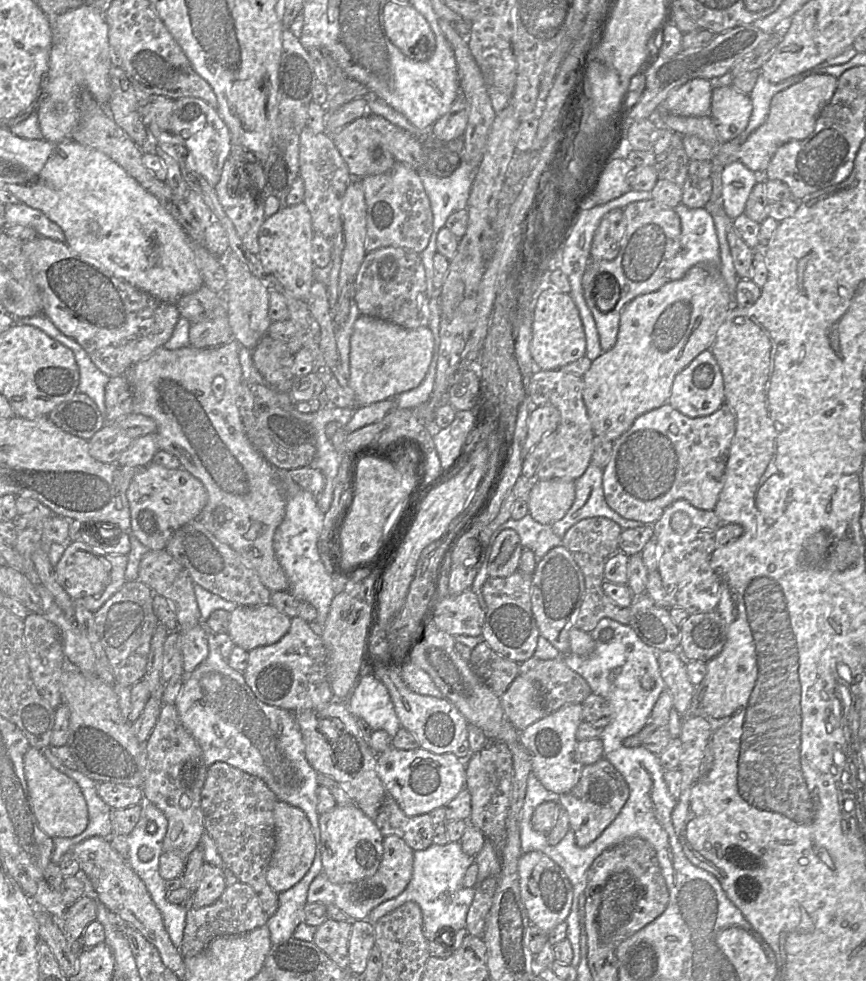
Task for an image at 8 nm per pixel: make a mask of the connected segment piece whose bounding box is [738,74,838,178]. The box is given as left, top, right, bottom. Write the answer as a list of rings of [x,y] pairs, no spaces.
[[[815,74],[774,95],[766,121],[741,145],[738,161],[762,178],[780,146],[790,141],[804,140],[812,134],[820,112],[830,102],[837,85],[836,77]]]

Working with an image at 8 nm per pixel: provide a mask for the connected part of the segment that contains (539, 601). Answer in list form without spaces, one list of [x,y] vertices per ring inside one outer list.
[[[563,544],[553,547],[537,561],[532,575],[532,612],[540,635],[561,653],[569,653],[569,631],[574,627],[584,591],[584,575],[573,553]]]

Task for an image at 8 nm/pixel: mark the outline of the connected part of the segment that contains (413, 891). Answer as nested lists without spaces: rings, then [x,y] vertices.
[[[449,842],[445,845],[436,845],[433,843],[425,850],[414,851],[413,872],[406,888],[398,896],[384,901],[372,909],[367,919],[370,922],[375,923],[379,918],[393,911],[405,902],[413,901],[416,902],[421,908],[423,935],[428,941],[439,940],[439,933],[443,930],[451,930],[455,932],[461,928],[465,928],[467,913],[475,895],[475,887],[471,888],[463,886],[463,879],[467,869],[474,862],[475,857],[465,854],[462,850],[460,842]]]

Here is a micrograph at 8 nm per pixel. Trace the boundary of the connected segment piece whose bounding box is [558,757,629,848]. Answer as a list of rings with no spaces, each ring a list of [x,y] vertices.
[[[606,758],[585,765],[578,783],[558,799],[559,805],[568,813],[569,828],[574,831],[577,846],[583,848],[596,840],[617,817],[628,797],[628,784]]]

